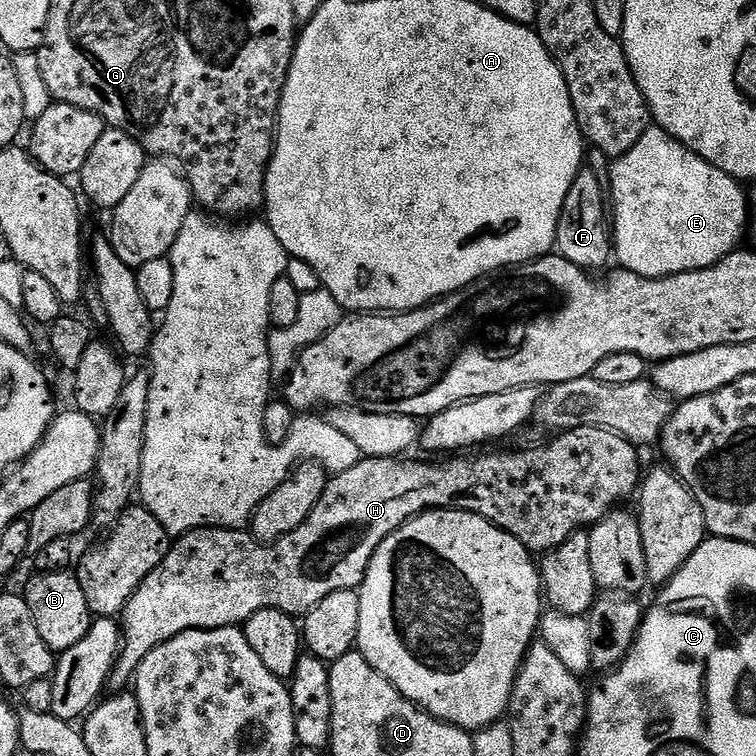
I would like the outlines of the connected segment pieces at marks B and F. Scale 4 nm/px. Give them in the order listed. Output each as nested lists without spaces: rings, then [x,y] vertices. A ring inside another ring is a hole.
[[[75,571],[41,572],[25,588],[22,595],[30,614],[34,616],[34,626],[38,628],[38,635],[46,646],[54,653],[70,650],[77,642],[82,642],[90,630],[94,619],[90,606],[86,606],[86,596],[78,582]]]
[[[588,166],[581,167],[570,186],[570,194],[566,194],[556,231],[555,251],[589,274],[599,273],[599,268],[607,269],[607,264],[614,260],[614,236],[602,210],[604,193],[606,184],[600,181],[599,174],[591,172]]]

